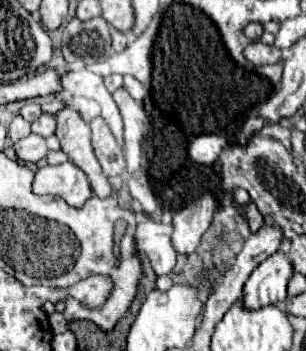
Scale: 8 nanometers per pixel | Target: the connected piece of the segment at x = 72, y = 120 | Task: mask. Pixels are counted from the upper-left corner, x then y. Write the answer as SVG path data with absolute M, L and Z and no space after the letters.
M65 107L57 113L57 131L55 131L57 139L61 141L61 149L65 151L65 155L79 167L85 171L85 175L89 177L91 189L97 197L111 197L113 195L113 187L107 181L107 177L101 173L101 165L93 153L91 147L91 131L89 125L81 119L81 115L77 111L73 111L71 107Z

